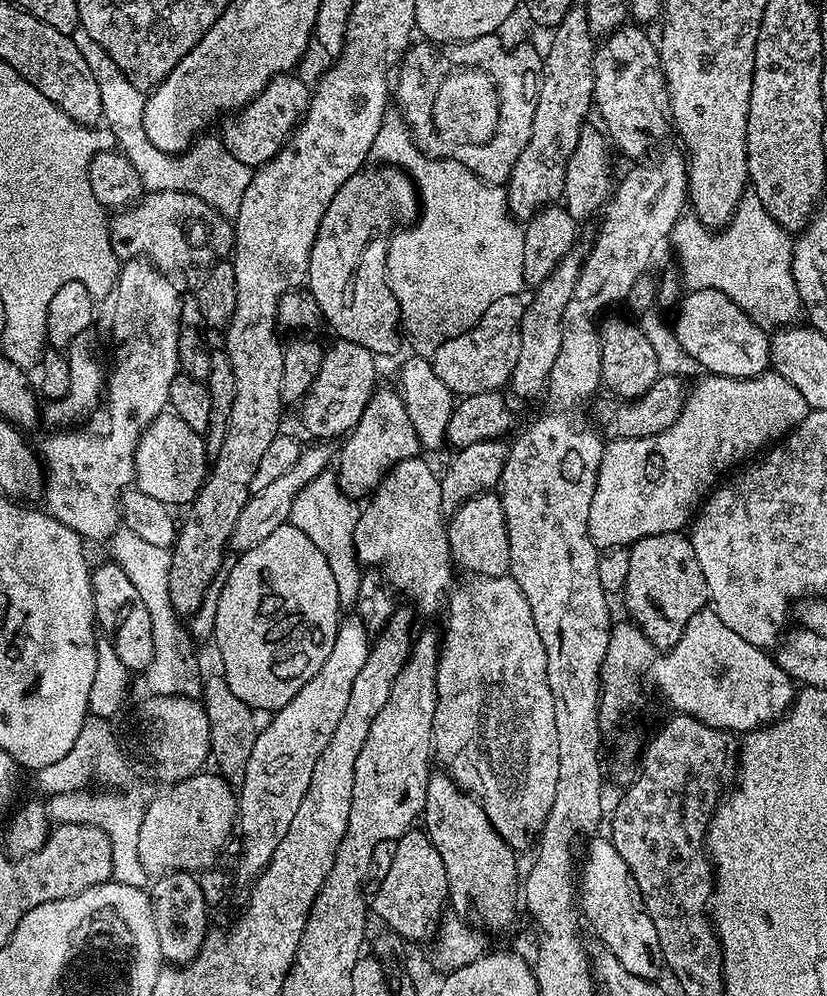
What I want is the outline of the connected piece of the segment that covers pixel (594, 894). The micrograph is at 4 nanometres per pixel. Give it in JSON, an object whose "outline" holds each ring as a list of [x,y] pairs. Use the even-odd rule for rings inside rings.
{"outline":[[[611,839],[591,840],[587,841],[588,853],[584,856],[584,864],[582,856],[578,868],[579,911],[587,927],[589,924],[596,931],[593,932],[595,939],[601,940],[610,954],[626,966],[626,970],[640,978],[656,980],[660,968],[662,972],[665,967],[664,955],[658,942],[658,930],[654,930],[654,922],[650,922],[650,914],[646,914],[638,886]]]}

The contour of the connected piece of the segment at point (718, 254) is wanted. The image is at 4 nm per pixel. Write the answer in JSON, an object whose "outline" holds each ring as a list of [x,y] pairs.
{"outline":[[[745,194],[738,202],[736,213],[731,220],[719,230],[713,230],[703,224],[695,215],[685,214],[672,227],[670,245],[676,251],[676,260],[680,263],[680,272],[684,275],[685,289],[704,290],[713,288],[726,298],[730,298],[748,315],[755,324],[765,330],[775,330],[792,326],[802,316],[802,305],[798,286],[792,273],[793,237],[768,213],[755,194]]]}

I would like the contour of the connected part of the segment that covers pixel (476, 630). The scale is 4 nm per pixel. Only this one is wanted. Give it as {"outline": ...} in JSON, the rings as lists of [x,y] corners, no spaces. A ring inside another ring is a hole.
{"outline":[[[510,574],[468,578],[461,588],[452,592],[448,600],[448,621],[442,631],[442,651],[438,662],[438,698],[436,700],[436,726],[434,729],[434,754],[445,764],[443,767],[460,788],[471,793],[484,805],[493,826],[515,850],[522,850],[535,841],[544,829],[550,806],[554,806],[554,790],[558,790],[558,725],[554,722],[554,694],[550,694],[550,682],[546,678],[546,650],[542,650],[542,638],[538,638],[538,626],[534,626],[534,614],[530,614],[530,602],[522,594],[522,586],[514,582]]]}

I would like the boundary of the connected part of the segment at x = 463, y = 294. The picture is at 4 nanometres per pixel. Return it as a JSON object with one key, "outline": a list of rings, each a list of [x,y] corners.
{"outline":[[[390,110],[385,114],[384,121],[377,132],[377,137],[374,138],[370,156],[373,161],[376,159],[376,162],[379,162],[381,165],[395,166],[400,171],[407,172],[408,177],[412,179],[412,183],[416,185],[418,193],[418,215],[414,220],[416,225],[413,228],[406,229],[405,232],[397,231],[388,240],[386,270],[388,271],[388,285],[400,307],[400,323],[402,325],[403,335],[407,339],[408,336],[412,339],[411,351],[415,355],[430,358],[436,353],[438,346],[442,346],[442,342],[446,342],[450,338],[458,338],[458,334],[466,334],[466,330],[473,328],[482,318],[482,314],[486,314],[486,310],[490,310],[490,306],[494,306],[494,302],[498,302],[498,298],[517,295],[521,291],[519,288],[523,289],[525,287],[524,274],[522,272],[522,262],[524,261],[524,230],[508,210],[508,197],[503,187],[485,184],[483,180],[478,179],[470,170],[466,170],[466,166],[462,166],[462,162],[427,156],[413,142],[412,134],[408,130],[408,123],[404,121],[399,111]]]}

